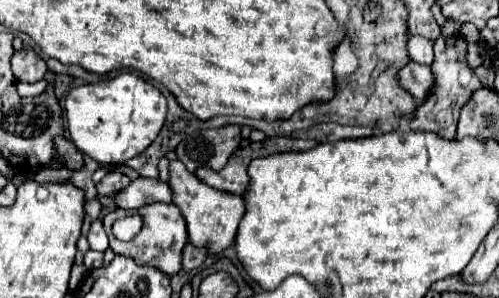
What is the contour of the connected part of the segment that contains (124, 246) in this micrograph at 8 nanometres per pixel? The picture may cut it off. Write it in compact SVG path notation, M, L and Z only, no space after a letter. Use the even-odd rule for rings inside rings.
M152 203L152 205L144 205L140 209L132 209L132 211L124 211L124 209L116 209L112 213L108 213L104 219L104 227L106 227L106 233L110 237L110 249L114 249L114 253L120 253L120 255L130 255L130 257L136 257L136 261L140 263L150 263L150 265L156 265L158 269L162 269L164 273L168 273L170 277L176 275L182 267L182 249L184 245L188 243L188 229L186 229L186 219L182 217L180 209L176 209L176 205L168 205L168 203ZM134 213L140 213L144 217L144 225L142 225L142 231L128 243L122 243L118 241L114 235L112 235L112 223L120 217L126 217L126 215L134 215Z

